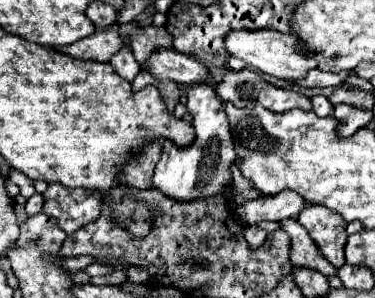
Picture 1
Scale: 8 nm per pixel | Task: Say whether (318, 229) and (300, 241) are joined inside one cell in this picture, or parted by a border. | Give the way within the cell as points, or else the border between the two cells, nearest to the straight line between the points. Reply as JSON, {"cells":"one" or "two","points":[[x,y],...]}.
{"cells":"two","points":[[296,219],[309,232],[311,239],[315,241],[325,259],[331,265],[338,268]]}

